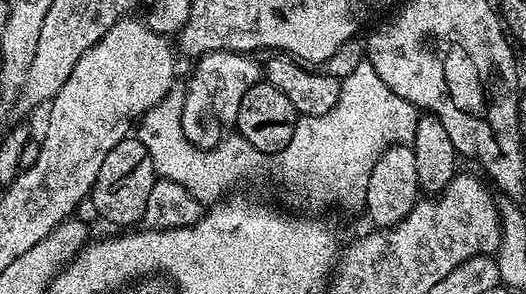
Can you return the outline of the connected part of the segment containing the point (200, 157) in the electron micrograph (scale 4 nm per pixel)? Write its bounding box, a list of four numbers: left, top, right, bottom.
[134,91,269,206]

